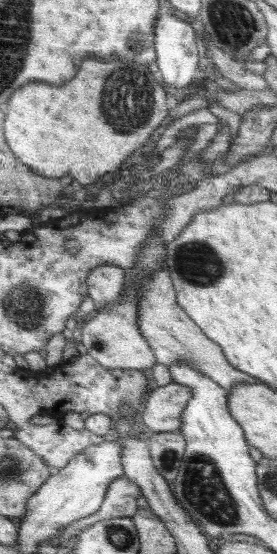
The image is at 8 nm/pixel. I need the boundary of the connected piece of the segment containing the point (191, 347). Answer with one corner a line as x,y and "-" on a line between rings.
167,264
162,270
152,272
150,278
142,284
142,292
138,296
138,329
149,342
156,356
156,362
168,365
176,362
186,362
194,366
202,376
210,378
225,390
231,390
240,384
260,383
260,380
234,368
224,356
222,347
210,340
200,327
178,306
176,290
167,270

